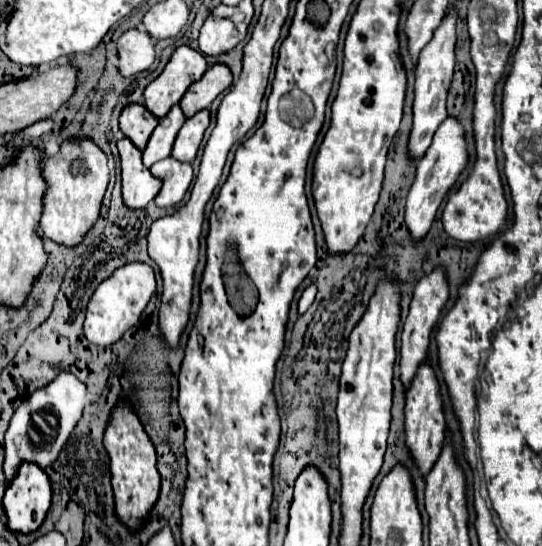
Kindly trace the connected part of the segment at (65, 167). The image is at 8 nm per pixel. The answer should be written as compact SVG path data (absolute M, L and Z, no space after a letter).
M90 139L64 141L60 153L44 161L42 175L48 183L44 195L44 213L40 219L42 235L64 247L78 247L100 217L102 199L110 179L106 155Z

